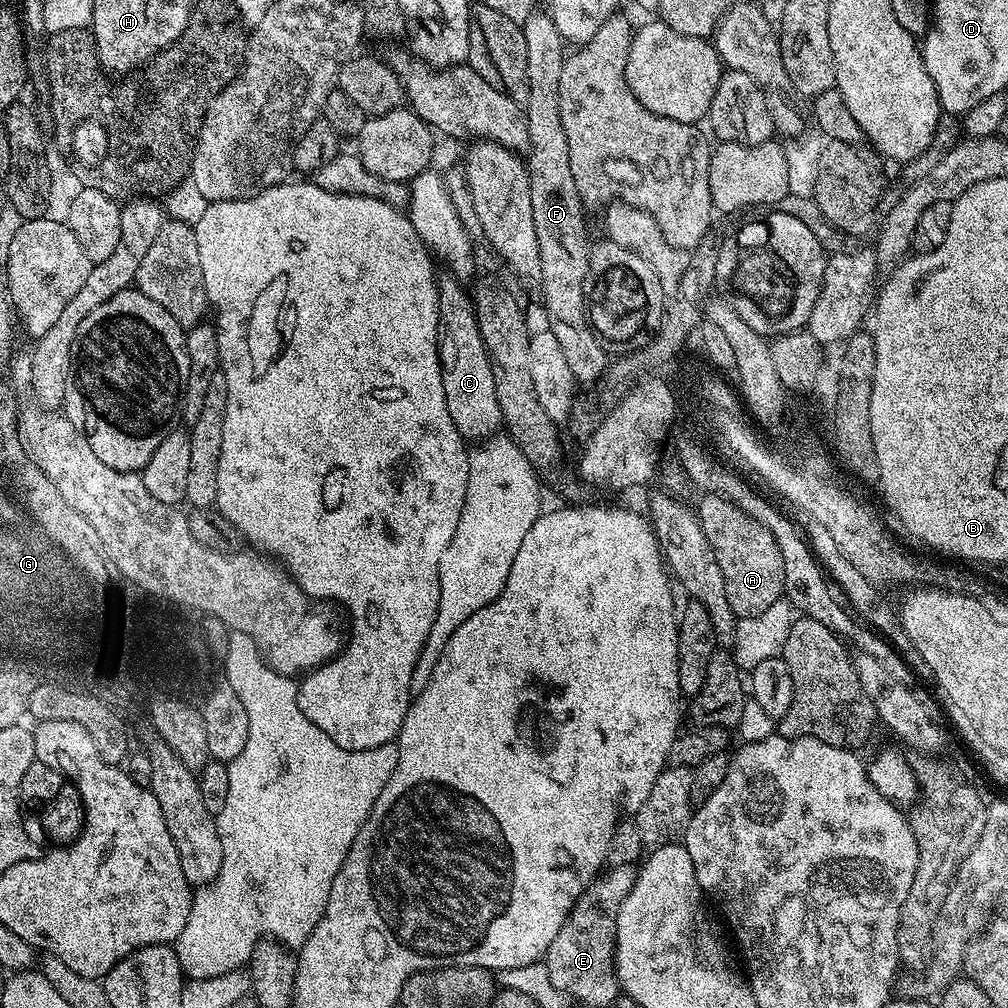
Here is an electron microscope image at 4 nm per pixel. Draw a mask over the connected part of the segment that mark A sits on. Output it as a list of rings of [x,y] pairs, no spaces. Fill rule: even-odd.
[[[708,494],[698,507],[700,525],[722,566],[726,578],[726,598],[730,598],[732,613],[738,618],[754,618],[768,607],[774,606],[785,595],[783,556],[771,531],[750,517],[727,495]]]

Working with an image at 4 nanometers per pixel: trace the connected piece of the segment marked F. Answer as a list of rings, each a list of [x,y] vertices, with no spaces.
[[[537,10],[523,25],[527,57],[529,59],[529,96],[526,101],[530,142],[526,153],[528,177],[530,178],[530,210],[534,210],[534,230],[538,230],[538,254],[540,255],[540,278],[538,287],[544,291],[544,312],[548,315],[547,327],[558,338],[566,362],[581,385],[592,386],[601,379],[606,369],[606,356],[589,319],[586,289],[588,287],[588,254],[590,239],[588,228],[584,225],[586,209],[574,186],[574,174],[570,171],[570,142],[566,142],[566,130],[562,130],[562,114],[558,102],[558,85],[562,79],[562,66],[566,59],[566,41],[558,34],[554,18],[547,11]]]

